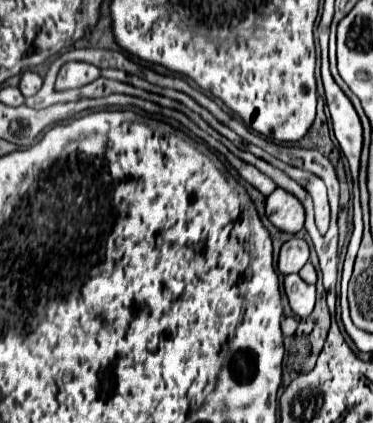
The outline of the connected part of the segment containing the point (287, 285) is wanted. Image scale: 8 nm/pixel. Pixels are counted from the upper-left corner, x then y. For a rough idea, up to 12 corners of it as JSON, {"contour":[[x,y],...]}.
{"contour":[[299,275],[283,281],[289,307],[307,317],[315,305],[315,285]]}

